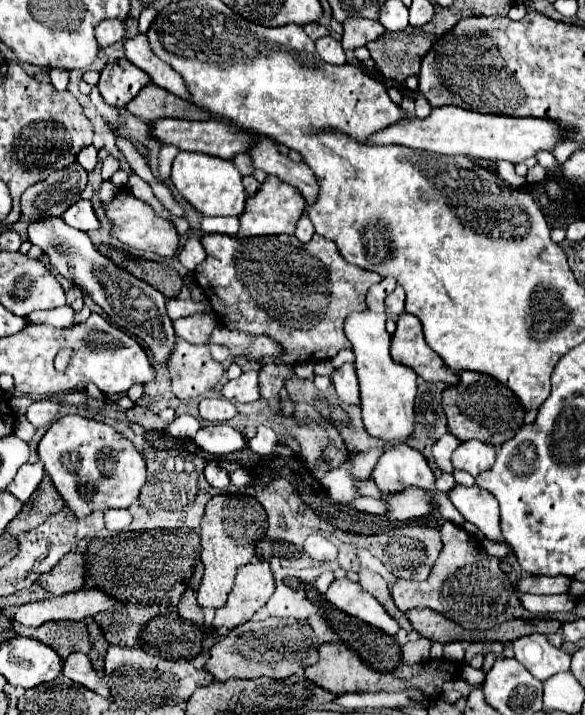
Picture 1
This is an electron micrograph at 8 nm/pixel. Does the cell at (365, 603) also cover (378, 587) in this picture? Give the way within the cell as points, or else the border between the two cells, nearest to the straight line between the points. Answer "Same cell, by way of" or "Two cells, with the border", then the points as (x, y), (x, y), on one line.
Two cells, with the border (358, 582), (371, 596), (374, 596), (379, 601), (379, 604), (385, 607), (387, 614), (395, 619), (400, 628)

